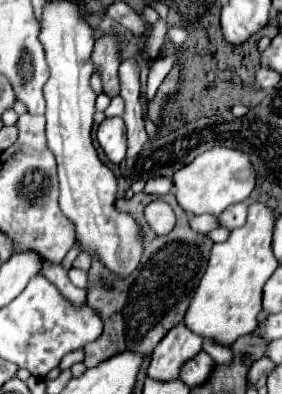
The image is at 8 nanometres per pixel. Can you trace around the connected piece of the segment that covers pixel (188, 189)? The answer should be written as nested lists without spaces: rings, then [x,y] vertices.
[[[214,147],[174,173],[174,195],[186,213],[220,215],[228,205],[246,201],[256,187],[256,171],[248,155],[228,147]]]

